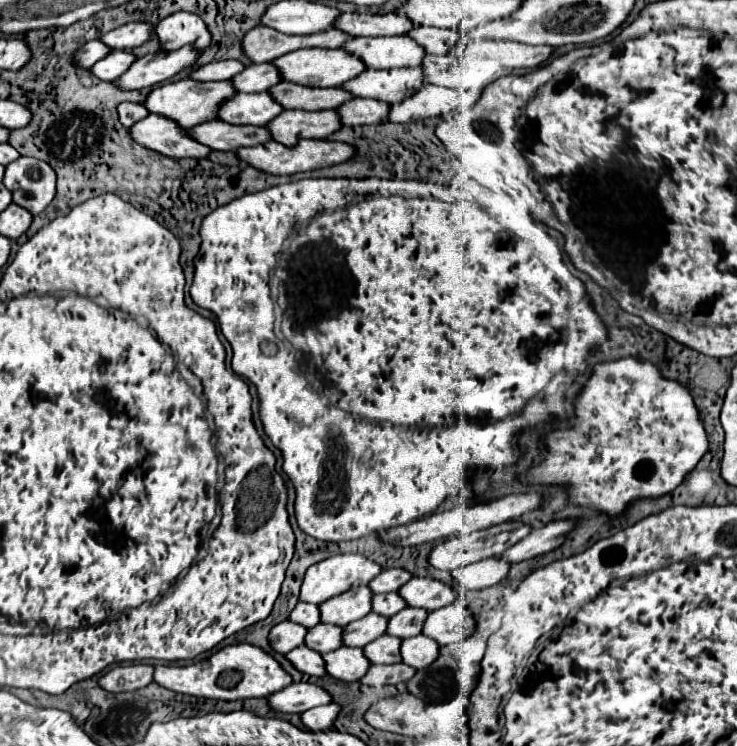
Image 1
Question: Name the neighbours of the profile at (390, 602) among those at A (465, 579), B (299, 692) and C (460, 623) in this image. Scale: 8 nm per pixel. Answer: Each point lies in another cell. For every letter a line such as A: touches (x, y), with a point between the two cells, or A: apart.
A: apart
B: apart
C: apart

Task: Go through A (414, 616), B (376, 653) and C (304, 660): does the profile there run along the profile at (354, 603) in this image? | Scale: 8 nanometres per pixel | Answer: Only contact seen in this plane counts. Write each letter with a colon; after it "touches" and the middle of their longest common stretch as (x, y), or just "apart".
A: apart
B: apart
C: apart

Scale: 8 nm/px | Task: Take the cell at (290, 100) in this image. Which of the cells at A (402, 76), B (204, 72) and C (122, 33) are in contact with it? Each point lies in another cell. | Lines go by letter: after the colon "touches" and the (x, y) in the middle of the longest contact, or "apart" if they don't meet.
A: touches (346, 91)
B: apart
C: apart

